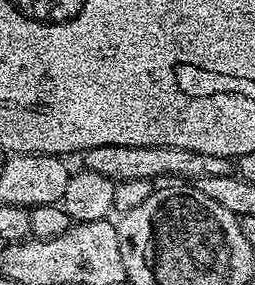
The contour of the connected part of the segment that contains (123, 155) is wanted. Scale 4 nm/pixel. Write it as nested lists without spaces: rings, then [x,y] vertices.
[[[102,144],[98,148],[83,151],[83,169],[93,170],[106,176],[111,182],[126,180],[195,180],[200,177],[228,176],[230,174],[229,159],[222,156],[206,156],[202,152],[190,152],[186,148],[173,146],[111,146]]]

